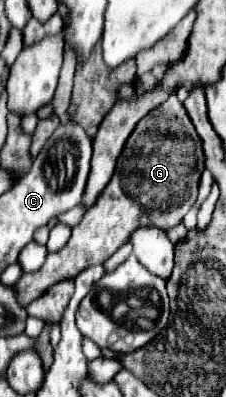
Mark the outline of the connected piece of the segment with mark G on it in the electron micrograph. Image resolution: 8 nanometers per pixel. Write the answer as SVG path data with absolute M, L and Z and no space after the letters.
M156 131L146 139L136 139L134 143L124 145L110 185L98 195L96 203L86 211L84 219L72 227L70 241L60 251L48 253L42 269L24 273L18 279L16 291L20 303L28 305L56 281L76 277L82 269L104 263L140 225L156 225L164 231L176 227L196 201L198 179L204 169L202 161L204 155L200 139L194 135L172 135Z

